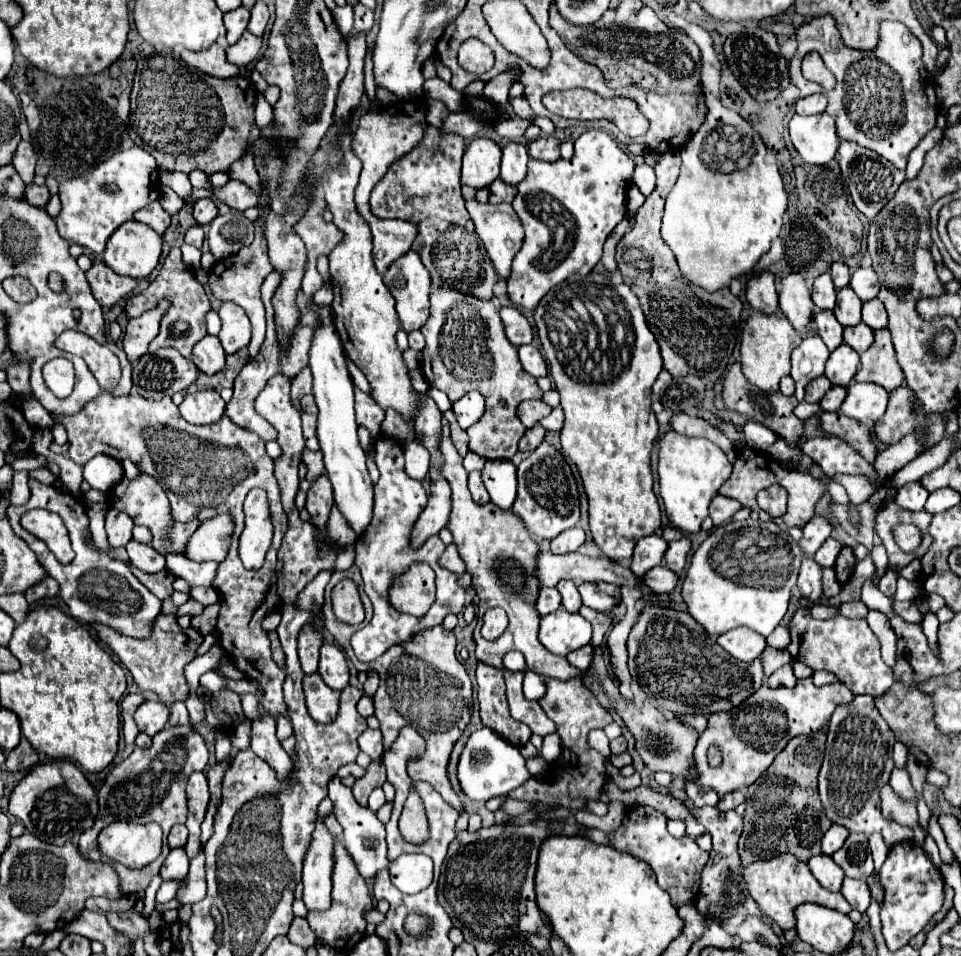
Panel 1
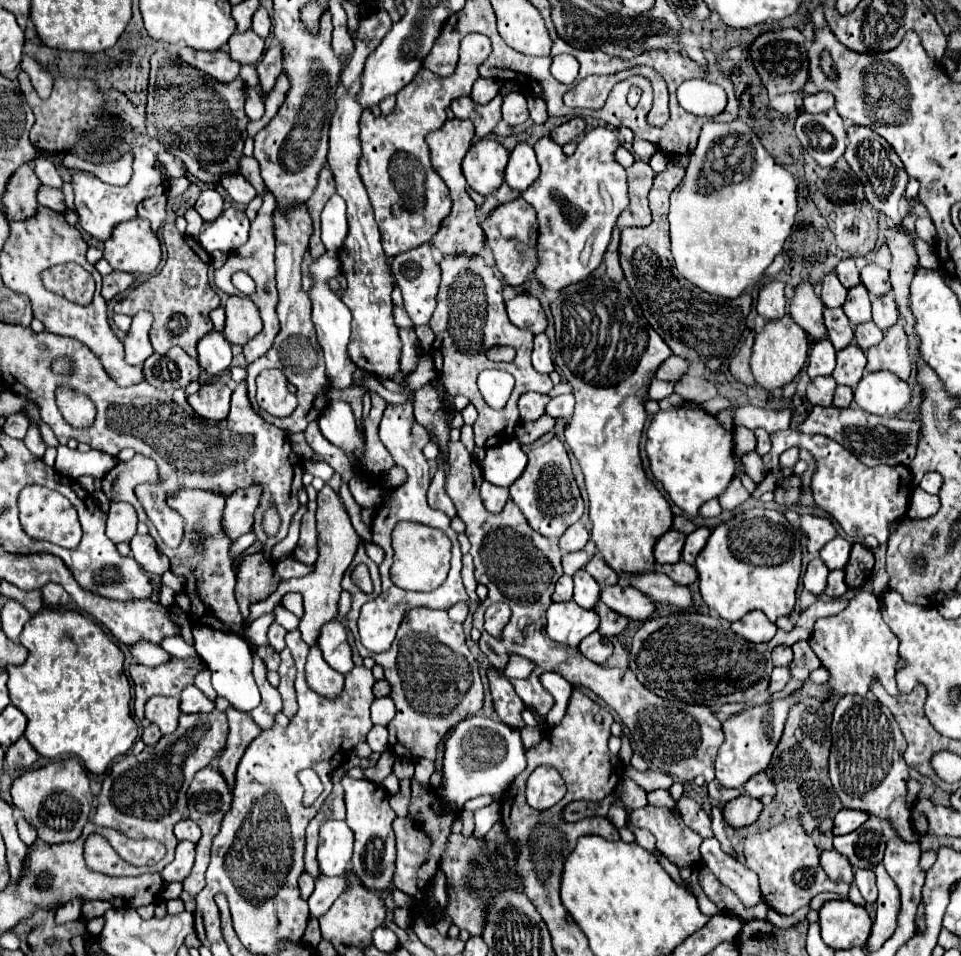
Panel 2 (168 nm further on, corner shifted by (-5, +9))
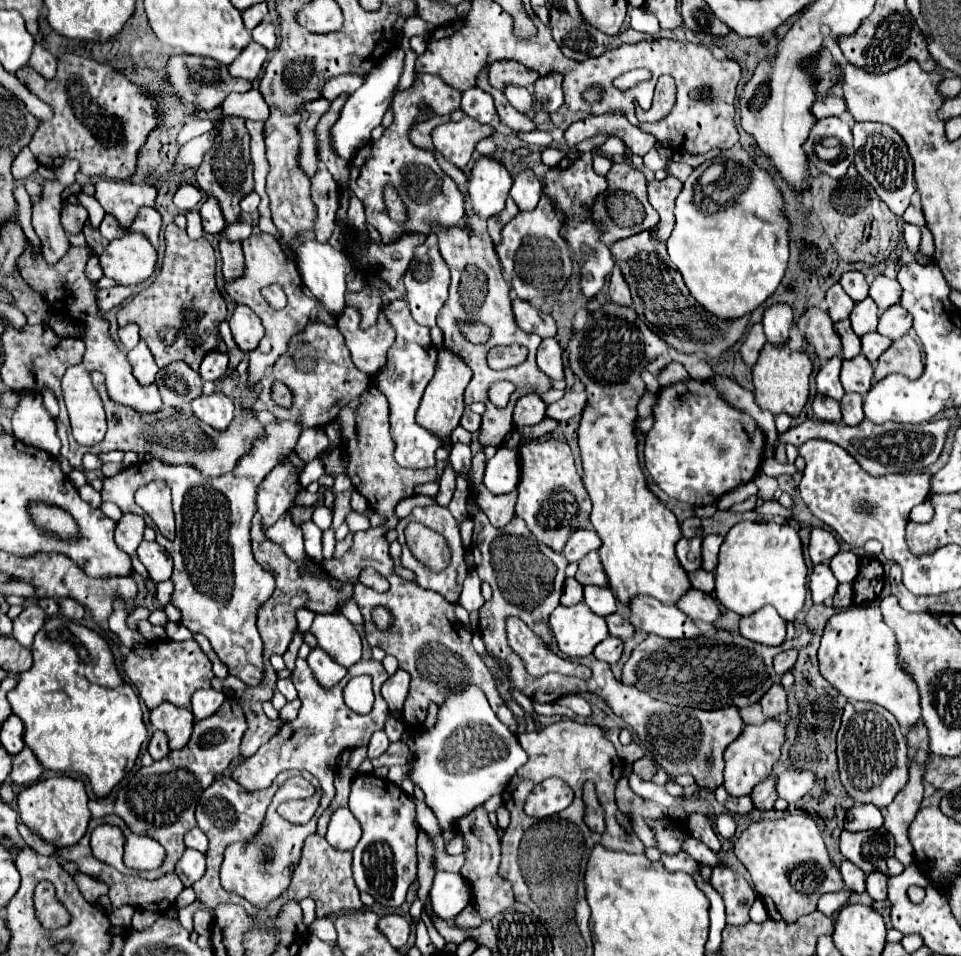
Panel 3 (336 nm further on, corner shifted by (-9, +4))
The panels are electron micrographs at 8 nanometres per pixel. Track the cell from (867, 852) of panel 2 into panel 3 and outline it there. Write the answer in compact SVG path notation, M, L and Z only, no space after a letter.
M881 827L859 833L841 833L841 855L855 863L865 875L873 871L887 873L887 859L893 857L893 837Z

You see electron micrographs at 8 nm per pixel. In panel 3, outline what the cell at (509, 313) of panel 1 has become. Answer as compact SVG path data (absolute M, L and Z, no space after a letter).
M515 299L513 301L513 313L517 325L527 333L537 333L539 337L555 337L555 319L541 309L535 309L529 301Z

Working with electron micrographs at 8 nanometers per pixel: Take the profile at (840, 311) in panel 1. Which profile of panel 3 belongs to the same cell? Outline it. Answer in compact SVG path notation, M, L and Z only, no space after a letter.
M871 297L859 301L853 311L851 311L851 323L853 323L853 331L861 337L865 333L871 333L877 329L877 319L879 319L879 309L875 305L875 301Z

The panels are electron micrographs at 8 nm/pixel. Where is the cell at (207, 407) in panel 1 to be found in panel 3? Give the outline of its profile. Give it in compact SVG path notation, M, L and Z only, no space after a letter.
M211 393L211 395L201 395L193 399L191 403L193 413L207 425L223 431L229 427L231 419L235 417L235 405L233 399L227 397L225 393Z

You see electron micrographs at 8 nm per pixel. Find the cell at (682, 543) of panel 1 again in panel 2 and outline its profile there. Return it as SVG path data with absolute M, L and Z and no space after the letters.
M697 528L695 532L691 532L687 536L687 542L685 542L685 548L683 548L683 560L687 564L695 564L695 558L703 550L703 546L707 544L709 534L711 534L709 528Z

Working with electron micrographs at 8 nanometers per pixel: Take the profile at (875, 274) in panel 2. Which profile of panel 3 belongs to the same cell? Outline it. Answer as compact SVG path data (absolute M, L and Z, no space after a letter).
M877 275L869 289L869 297L879 305L881 311L899 303L899 293L901 293L899 283L893 279L887 279L885 275Z

